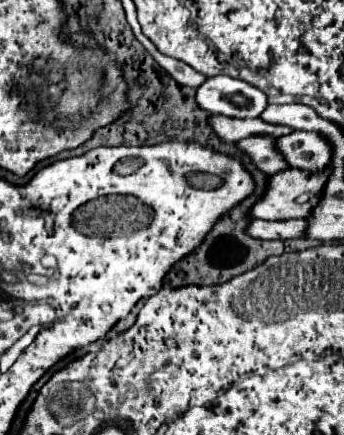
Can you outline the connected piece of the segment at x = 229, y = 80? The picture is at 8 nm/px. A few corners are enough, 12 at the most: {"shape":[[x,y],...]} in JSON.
{"shape":[[228,75],[210,77],[196,101],[210,113],[260,117],[264,91]]}

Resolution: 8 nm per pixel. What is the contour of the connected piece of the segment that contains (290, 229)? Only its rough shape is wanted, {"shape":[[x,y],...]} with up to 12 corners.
{"shape":[[254,219],[248,235],[256,239],[300,239],[306,219]]}

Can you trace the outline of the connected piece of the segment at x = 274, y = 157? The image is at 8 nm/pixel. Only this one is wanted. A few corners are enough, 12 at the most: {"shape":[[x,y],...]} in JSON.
{"shape":[[246,137],[238,147],[268,175],[288,169],[274,137]]}

